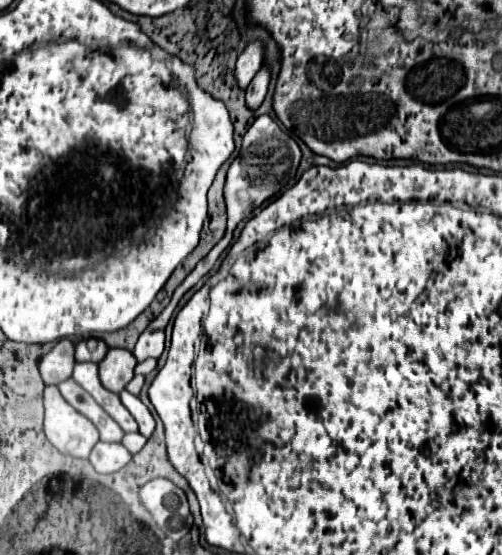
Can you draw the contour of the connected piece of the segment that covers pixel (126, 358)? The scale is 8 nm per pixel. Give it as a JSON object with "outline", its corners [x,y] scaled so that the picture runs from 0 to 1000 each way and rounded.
{"outline":[[[217,629],[209,647],[197,654],[197,683],[209,701],[241,708],[249,694],[265,683],[265,665],[273,650],[253,629]]]}

